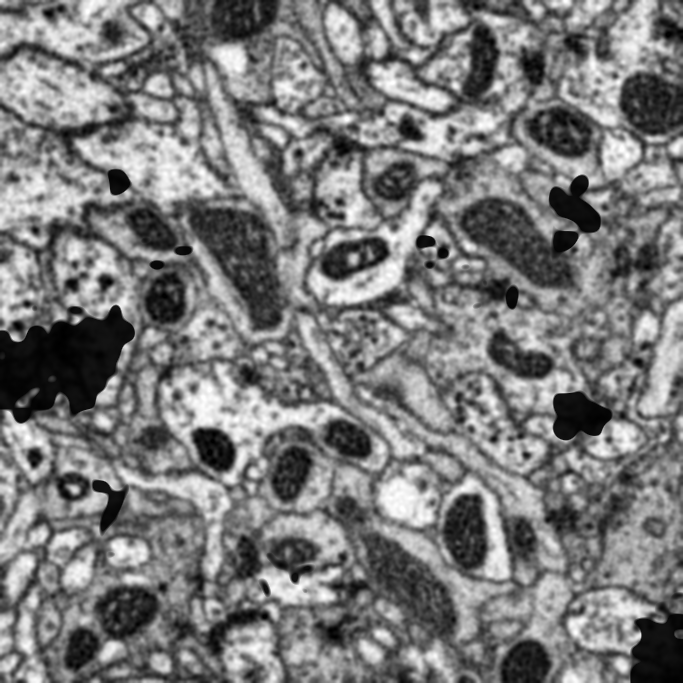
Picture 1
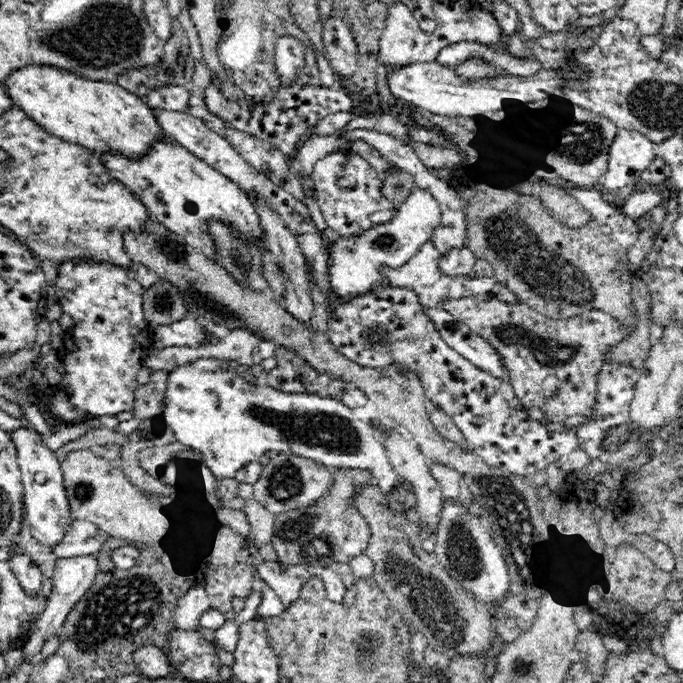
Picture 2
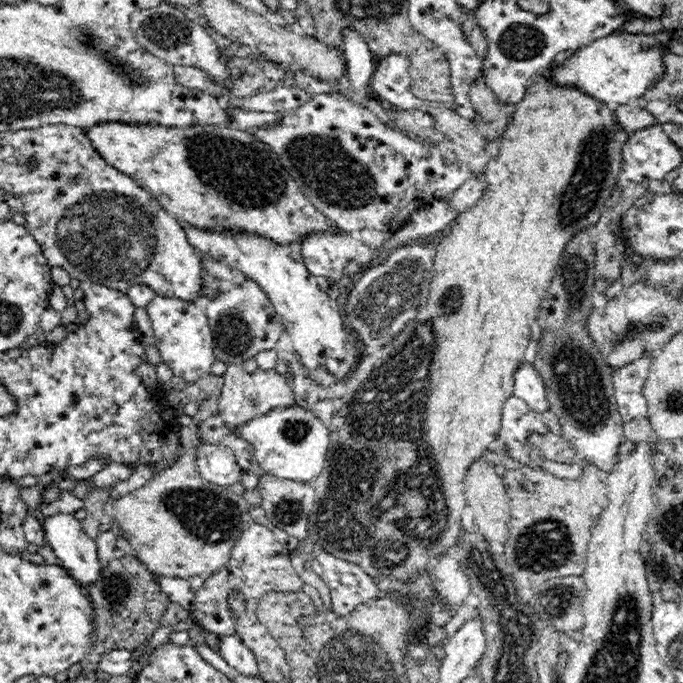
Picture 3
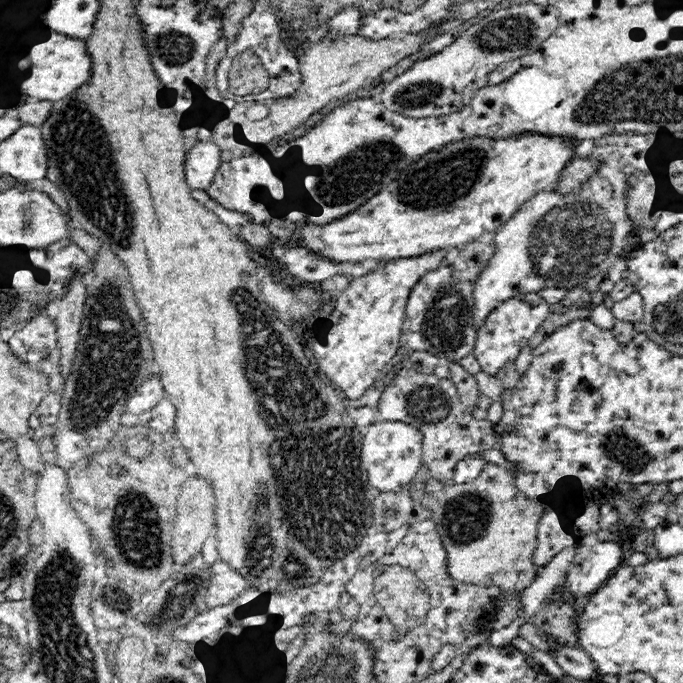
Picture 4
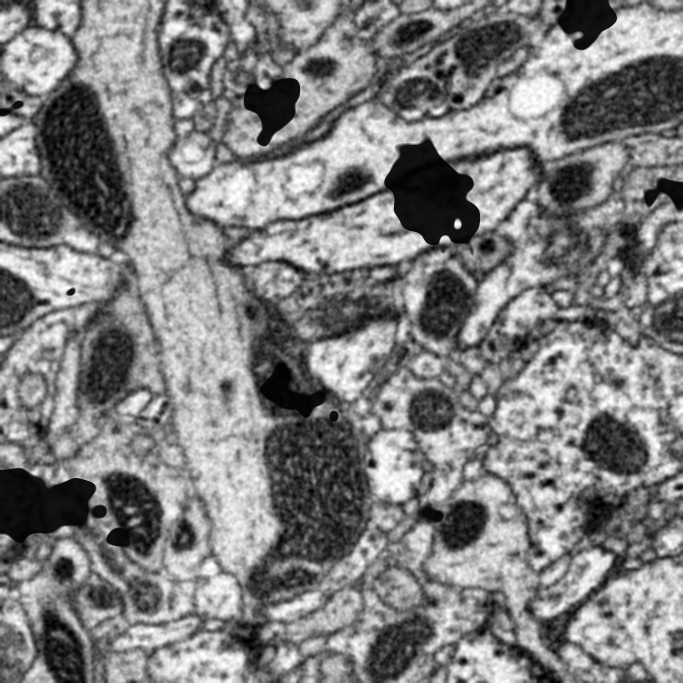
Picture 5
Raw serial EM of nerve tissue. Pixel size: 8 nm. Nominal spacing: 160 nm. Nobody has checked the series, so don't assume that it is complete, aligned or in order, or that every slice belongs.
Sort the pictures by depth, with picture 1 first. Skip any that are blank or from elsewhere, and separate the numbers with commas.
1, 2, 3, 4, 5

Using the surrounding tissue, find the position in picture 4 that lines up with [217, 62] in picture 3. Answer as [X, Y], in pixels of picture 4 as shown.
[465, 62]

